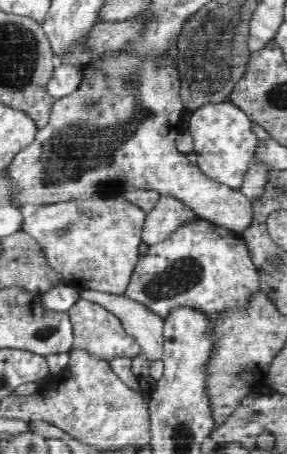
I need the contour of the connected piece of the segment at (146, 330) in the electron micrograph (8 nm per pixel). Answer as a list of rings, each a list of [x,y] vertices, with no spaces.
[[[79,290],[80,299],[98,303],[112,312],[123,324],[123,328],[140,344],[148,360],[158,361],[163,356],[163,325],[165,319],[126,296],[94,290]]]

